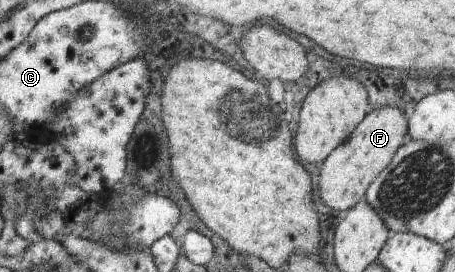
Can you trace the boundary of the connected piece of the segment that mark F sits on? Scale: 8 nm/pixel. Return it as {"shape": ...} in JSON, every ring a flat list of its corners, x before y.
{"shape":[[380,107,380,111,376,109,366,115,354,133,323,161,319,179,319,195,323,203,337,213,348,211,366,199,370,186,393,162,397,151,410,137,409,123,404,109,398,107]]}

